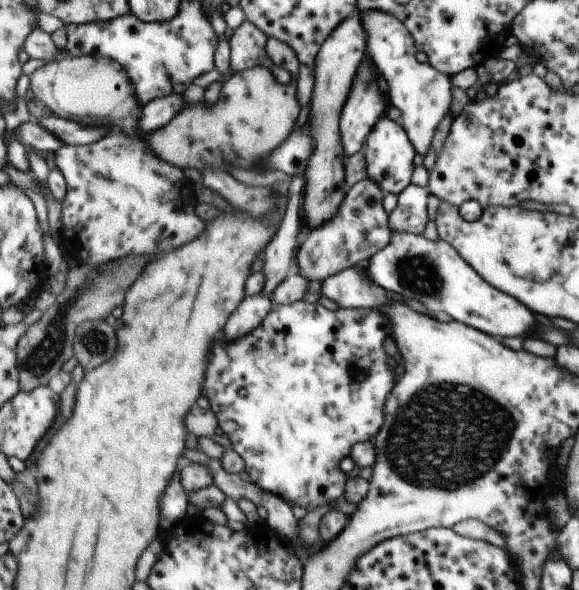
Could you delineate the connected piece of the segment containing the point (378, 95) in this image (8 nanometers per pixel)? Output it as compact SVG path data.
M363 58L360 62L351 85L352 99L344 107L344 151L348 151L345 157L362 151L368 131L386 109L384 93L374 83L368 60Z

